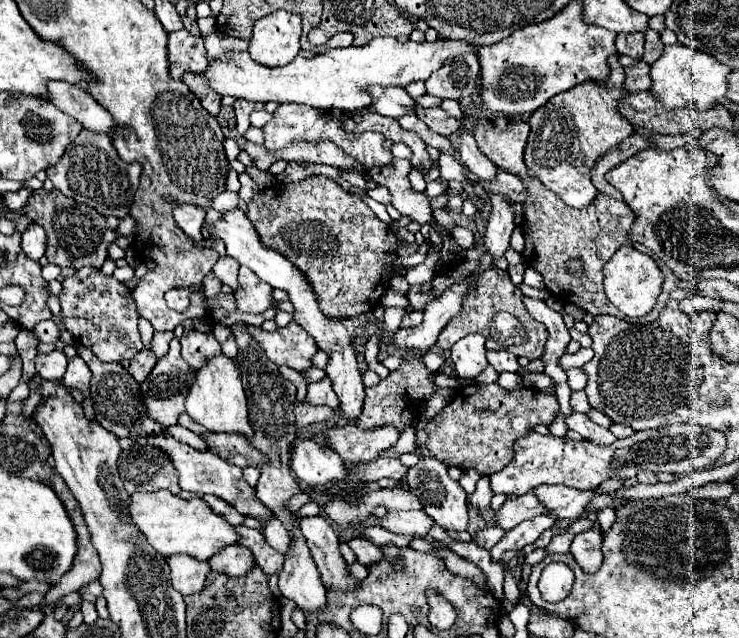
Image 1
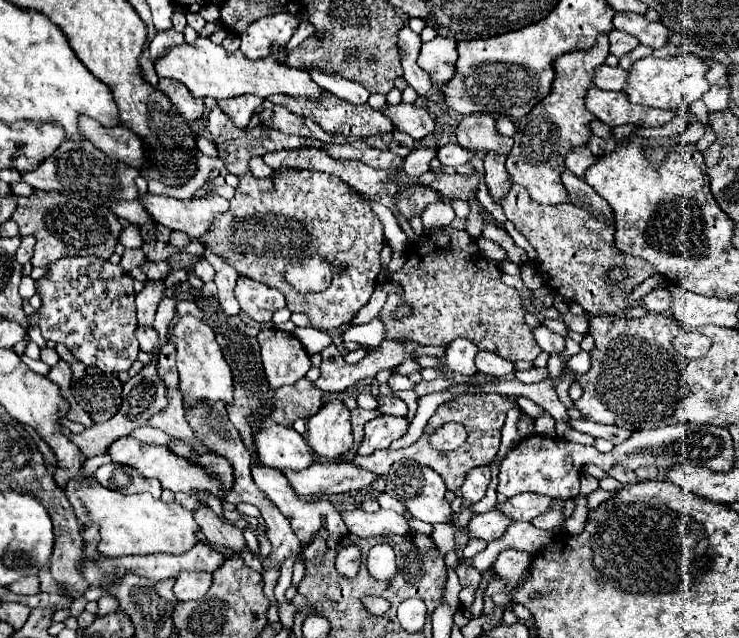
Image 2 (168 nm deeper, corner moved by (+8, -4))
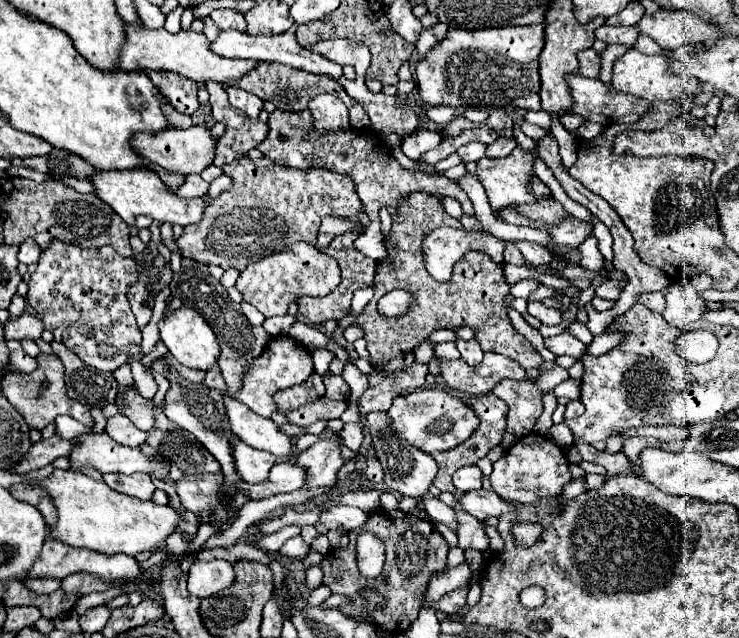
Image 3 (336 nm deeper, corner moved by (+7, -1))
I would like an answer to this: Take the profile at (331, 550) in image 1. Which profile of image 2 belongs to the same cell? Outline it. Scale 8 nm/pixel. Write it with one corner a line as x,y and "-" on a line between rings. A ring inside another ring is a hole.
259,465
251,467
253,481
261,491
267,493
267,497
277,505
277,509
291,521
291,527
301,543
311,543
313,537
323,527
321,513
327,513
333,509
333,505
325,499
321,501
303,501
297,497
297,493
291,489
287,477
281,471
273,471
271,467

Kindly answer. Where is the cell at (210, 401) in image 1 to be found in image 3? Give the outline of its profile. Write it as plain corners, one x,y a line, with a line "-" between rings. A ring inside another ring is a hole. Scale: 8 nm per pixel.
178,308
172,310
170,314
162,316
158,322
160,328
160,340
166,344
166,348
170,350
170,354
184,366
188,368
200,368
200,370
210,370
212,364
218,362
220,356
220,346
216,340
216,334
212,332
212,328
206,324
206,320
192,308

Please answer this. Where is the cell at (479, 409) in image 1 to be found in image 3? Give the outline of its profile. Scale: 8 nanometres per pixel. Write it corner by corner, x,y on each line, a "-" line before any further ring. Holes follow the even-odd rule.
490,392
490,394
486,394
486,396
472,398
468,404
474,408
476,416
480,418
480,426
478,426
478,428
474,430
474,434
466,440
466,444
460,444
458,448
452,448
450,452
434,452
434,454
432,454
436,464
438,464
438,476
435,477
433,484
438,490
442,490
442,492
452,492
452,494
454,494
456,488
454,488
454,484
452,484
452,474
454,474
458,468
462,468
462,466
466,466
466,464
476,464
480,458
484,458
484,456
490,452
490,448
494,448
494,446
498,446
498,444
502,442
502,436
504,436
506,432
506,412
508,412
508,406
504,404
503,400

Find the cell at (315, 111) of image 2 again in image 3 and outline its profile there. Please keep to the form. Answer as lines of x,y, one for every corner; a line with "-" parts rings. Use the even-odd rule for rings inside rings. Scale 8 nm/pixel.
258,62
256,68
252,68
250,72
246,72
242,78
238,80
226,80
226,86
236,86
236,88
242,88
246,92
252,92
256,94
260,100
268,100
272,102
278,110
282,112
298,112
298,110
306,110
308,108
308,102
316,96
316,94
332,94
332,96
338,96
346,106
348,106
348,112
350,112
350,126
352,128
370,128
370,118
366,116
364,108
360,104
354,104
354,100
350,100
350,96
346,96
346,92
340,88
340,84
328,76
318,76
318,74
310,74
310,72
304,72
304,70
296,70
296,68
290,68
286,64
278,64
278,62

